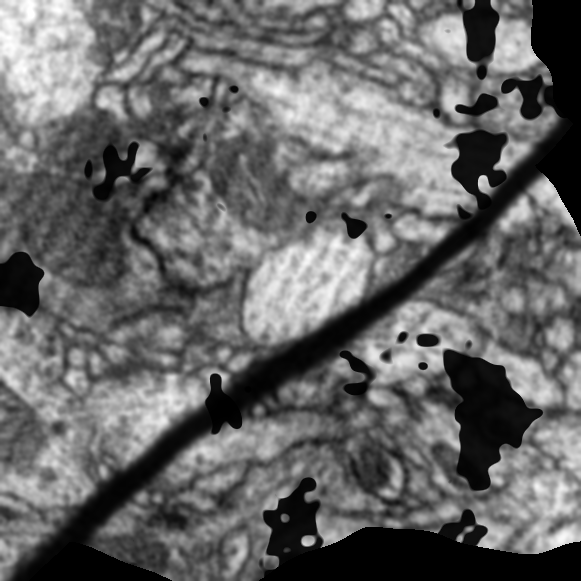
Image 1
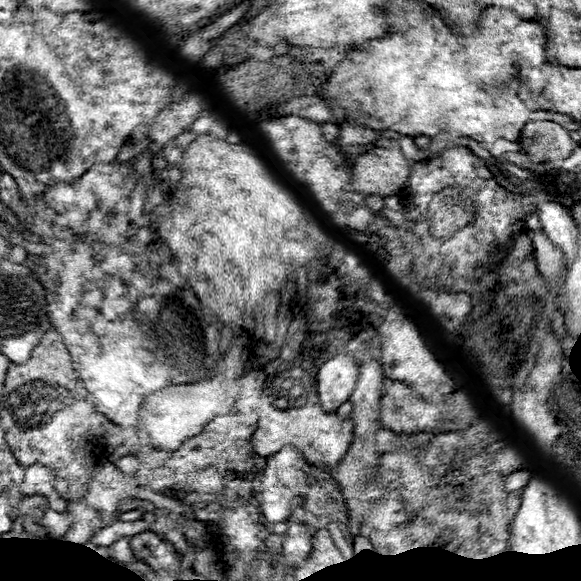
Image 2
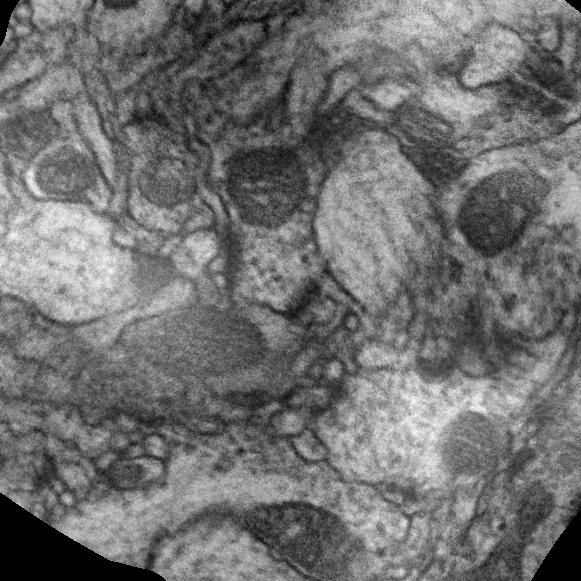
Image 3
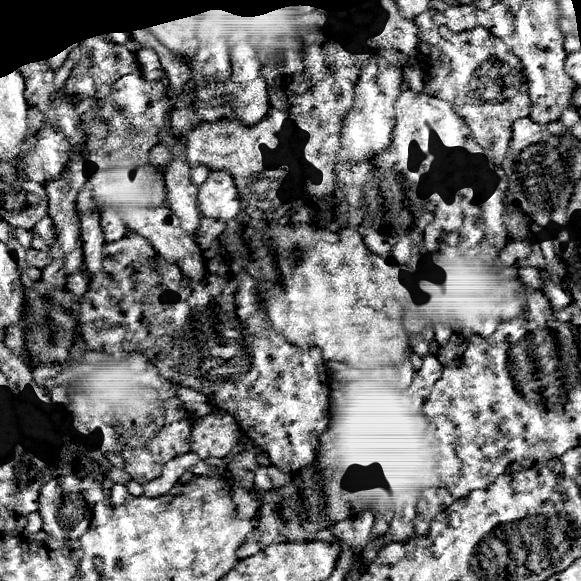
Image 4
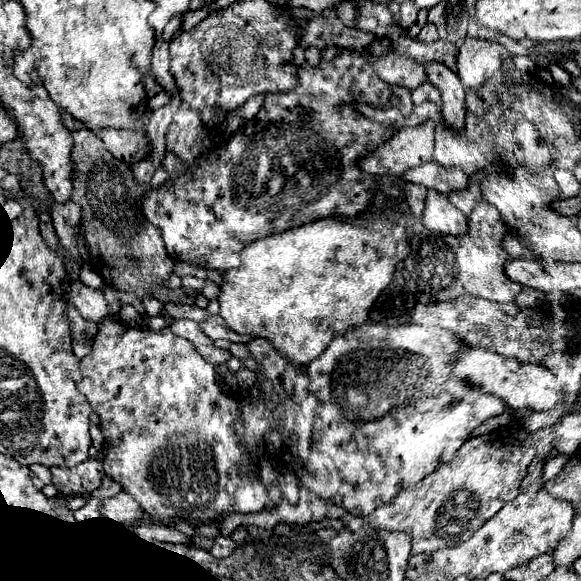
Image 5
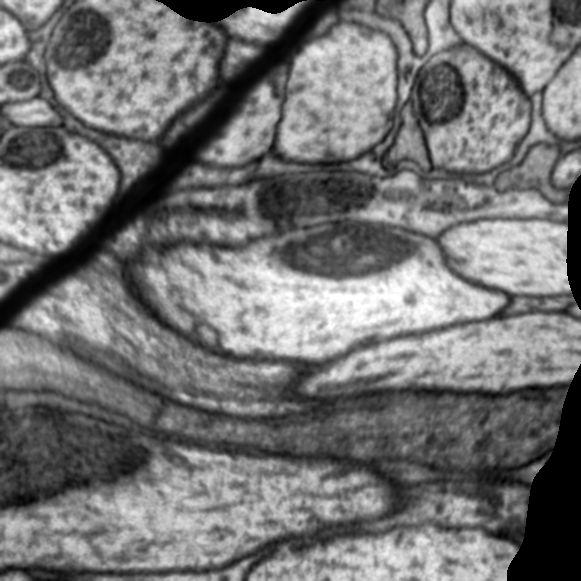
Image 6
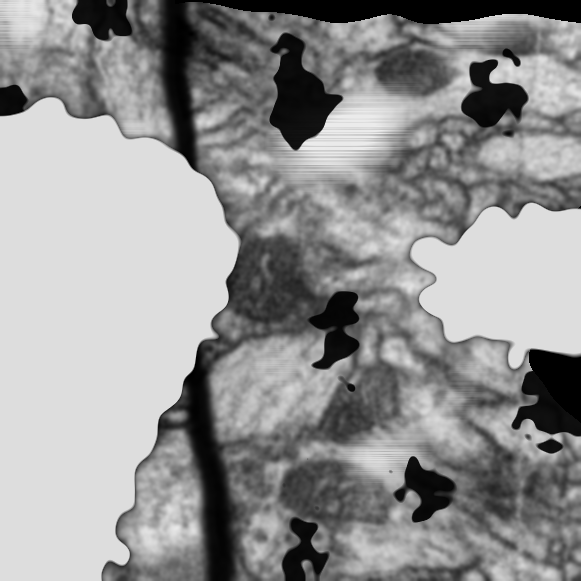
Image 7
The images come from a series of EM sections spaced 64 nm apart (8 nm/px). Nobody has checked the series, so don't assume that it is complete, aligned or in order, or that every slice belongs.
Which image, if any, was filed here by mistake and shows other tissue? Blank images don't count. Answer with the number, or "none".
6

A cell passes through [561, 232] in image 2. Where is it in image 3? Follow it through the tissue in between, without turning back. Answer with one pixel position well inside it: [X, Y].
[89, 119]

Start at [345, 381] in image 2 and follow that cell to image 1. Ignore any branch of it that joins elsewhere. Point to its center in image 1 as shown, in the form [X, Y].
[436, 232]

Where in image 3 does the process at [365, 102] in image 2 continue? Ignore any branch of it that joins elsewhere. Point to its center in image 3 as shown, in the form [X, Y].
[61, 253]

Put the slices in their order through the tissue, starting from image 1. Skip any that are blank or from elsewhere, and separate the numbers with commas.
1, 7, 3, 5, 4, 2

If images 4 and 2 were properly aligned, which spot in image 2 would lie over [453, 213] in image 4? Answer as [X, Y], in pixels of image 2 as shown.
[113, 299]

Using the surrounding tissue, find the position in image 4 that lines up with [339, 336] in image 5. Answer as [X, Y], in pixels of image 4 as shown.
[363, 242]

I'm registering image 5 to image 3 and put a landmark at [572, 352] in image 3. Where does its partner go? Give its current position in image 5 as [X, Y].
[322, 528]

